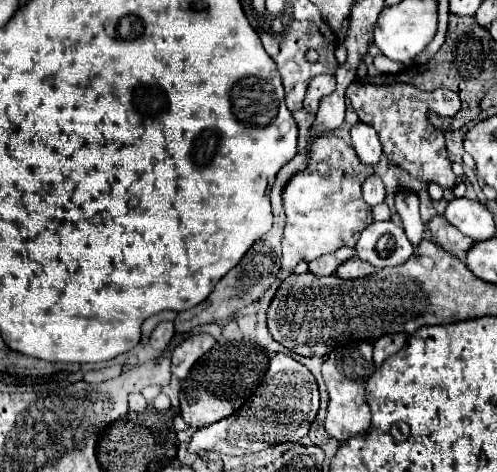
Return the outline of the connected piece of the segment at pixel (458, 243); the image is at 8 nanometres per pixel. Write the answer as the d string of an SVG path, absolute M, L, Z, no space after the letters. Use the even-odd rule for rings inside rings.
M435 215L427 223L427 231L429 231L429 235L431 235L429 239L433 243L437 243L445 251L457 255L459 259L463 259L465 253L475 245L475 239L467 239L467 235L463 235L455 227L451 227L451 223L447 223L447 219L443 215Z

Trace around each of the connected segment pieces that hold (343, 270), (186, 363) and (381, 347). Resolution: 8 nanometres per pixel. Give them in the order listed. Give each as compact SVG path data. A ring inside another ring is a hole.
M359 257L347 259L347 263L341 263L337 267L337 277L343 277L343 279L357 279L371 273L375 273L375 267L371 267L371 263L367 261L361 261Z
M199 333L199 335L191 335L187 339L183 339L173 355L171 355L171 371L177 379L185 379L189 375L189 369L193 367L193 363L205 355L205 351L209 351L215 345L215 339L207 333Z
M395 333L395 335L383 335L373 343L373 363L381 365L387 357L395 355L407 341L407 335Z

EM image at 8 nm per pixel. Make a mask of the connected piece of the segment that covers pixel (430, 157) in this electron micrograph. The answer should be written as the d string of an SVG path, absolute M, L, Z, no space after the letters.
M355 81L347 89L347 97L359 119L371 125L383 145L383 153L389 157L393 165L403 167L413 177L419 175L423 183L437 183L443 189L453 187L455 175L451 171L451 161L447 159L445 151L445 137L443 131L433 127L427 119L427 113L433 111L437 115L457 115L461 109L459 97L449 89L435 89L435 91L421 91L413 85L393 83L393 85L371 85Z

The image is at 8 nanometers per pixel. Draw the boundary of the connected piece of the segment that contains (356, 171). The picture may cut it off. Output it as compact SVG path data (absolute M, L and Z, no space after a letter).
M321 135L313 141L309 167L297 173L283 191L283 205L287 213L283 233L281 269L293 271L299 259L313 261L325 253L333 253L343 245L353 247L365 227L373 223L371 207L363 201L361 185L373 173L363 165L343 139L335 135Z

